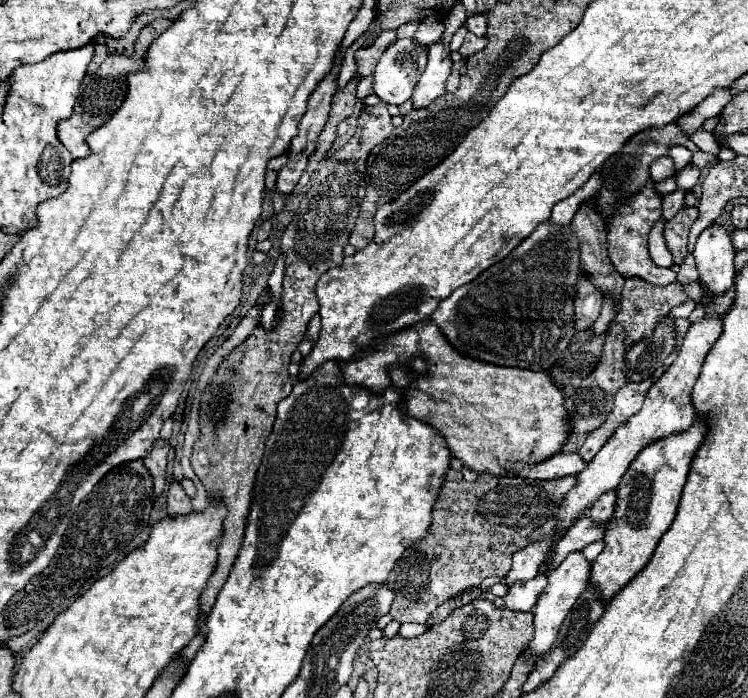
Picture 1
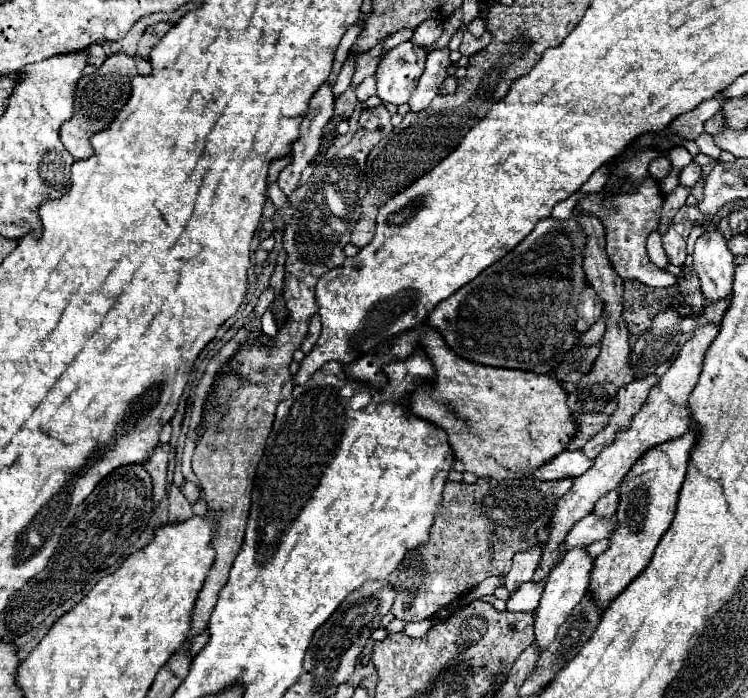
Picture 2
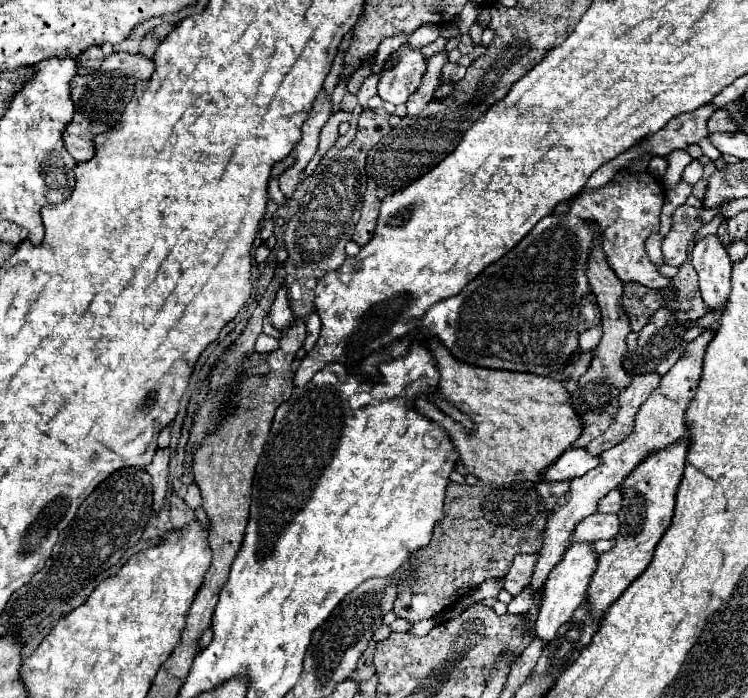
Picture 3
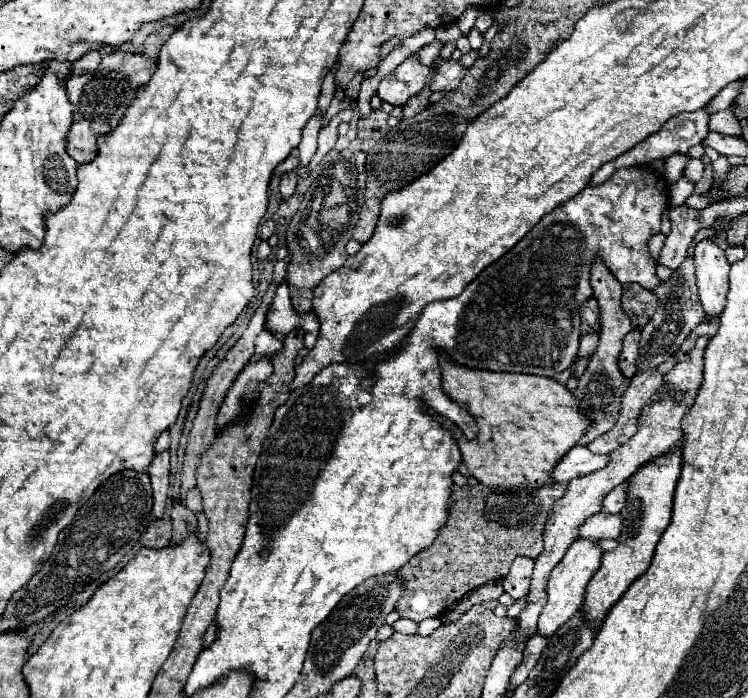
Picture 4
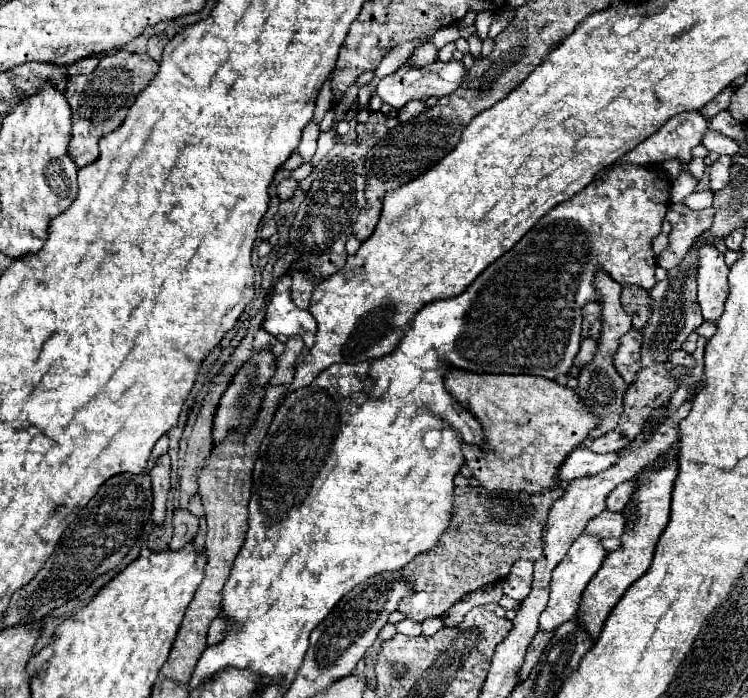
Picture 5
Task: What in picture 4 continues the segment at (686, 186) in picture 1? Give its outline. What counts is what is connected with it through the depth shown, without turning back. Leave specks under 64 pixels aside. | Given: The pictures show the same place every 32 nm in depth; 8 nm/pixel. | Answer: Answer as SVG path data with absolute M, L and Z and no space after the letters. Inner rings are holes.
M690 160L686 170L684 170L684 176L690 180L690 182L698 182L702 178L702 172L704 172L704 164L700 160Z

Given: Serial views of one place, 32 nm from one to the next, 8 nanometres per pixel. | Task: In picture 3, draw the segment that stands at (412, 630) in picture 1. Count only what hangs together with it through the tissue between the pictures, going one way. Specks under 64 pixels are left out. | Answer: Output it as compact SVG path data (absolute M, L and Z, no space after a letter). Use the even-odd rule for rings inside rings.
M434 618L424 620L424 622L416 622L416 624L412 624L412 628L408 630L408 634L414 634L414 636L426 636L436 624L438 624L438 620L434 620Z

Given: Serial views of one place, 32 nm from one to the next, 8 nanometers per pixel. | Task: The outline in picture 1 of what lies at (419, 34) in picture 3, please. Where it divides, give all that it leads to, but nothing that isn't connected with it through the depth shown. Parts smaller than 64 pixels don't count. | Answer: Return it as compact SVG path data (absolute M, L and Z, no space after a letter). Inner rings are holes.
M430 16L430 18L424 18L424 20L420 22L414 38L416 38L420 44L430 46L434 40L438 40L438 38L442 36L442 32L444 32L444 24L442 24L440 20L436 20L436 18Z

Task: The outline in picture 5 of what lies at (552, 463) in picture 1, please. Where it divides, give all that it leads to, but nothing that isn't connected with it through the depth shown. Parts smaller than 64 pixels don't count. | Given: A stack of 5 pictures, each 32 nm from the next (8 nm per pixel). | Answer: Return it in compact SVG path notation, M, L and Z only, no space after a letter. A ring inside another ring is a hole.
M586 446L574 448L568 458L560 464L558 468L558 480L560 482L570 482L572 478L582 478L582 476L590 476L590 474L598 474L602 470L606 470L610 464L614 464L616 454L596 454L592 450L588 450Z

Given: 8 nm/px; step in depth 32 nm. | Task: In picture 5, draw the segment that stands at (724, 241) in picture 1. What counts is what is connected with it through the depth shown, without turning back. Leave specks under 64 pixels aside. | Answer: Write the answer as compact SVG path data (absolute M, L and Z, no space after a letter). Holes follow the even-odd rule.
M714 244L698 248L698 304L706 322L716 322L728 296L728 266Z

